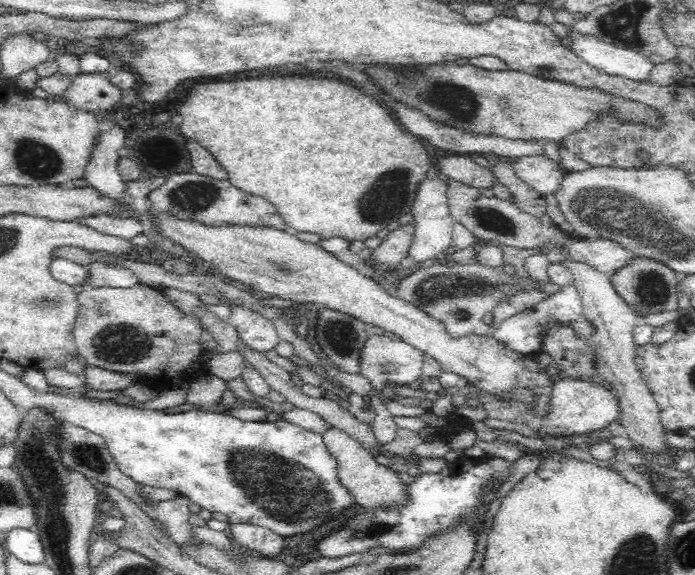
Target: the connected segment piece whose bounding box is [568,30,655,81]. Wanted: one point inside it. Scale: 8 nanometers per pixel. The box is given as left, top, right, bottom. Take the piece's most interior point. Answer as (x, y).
(595, 51)

